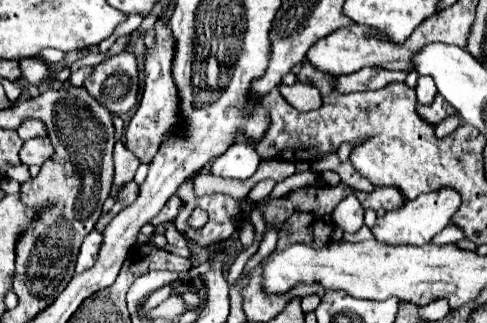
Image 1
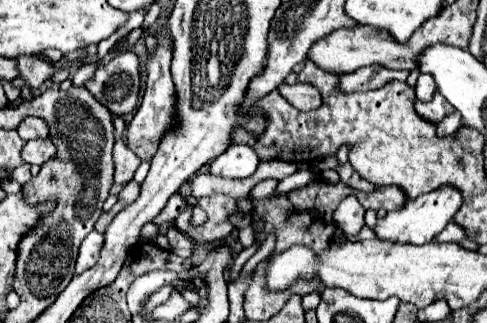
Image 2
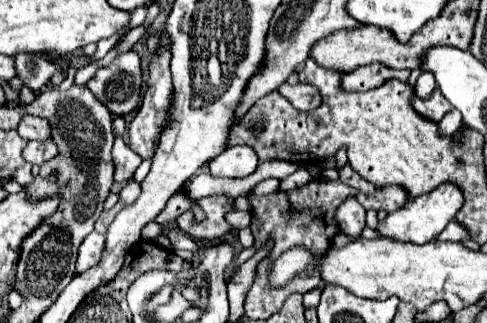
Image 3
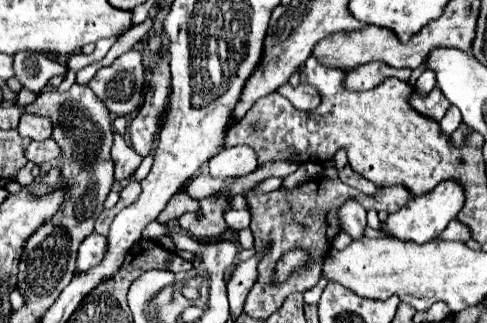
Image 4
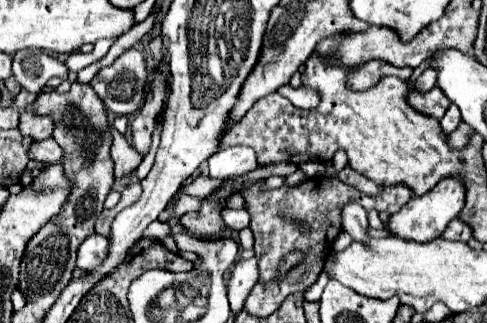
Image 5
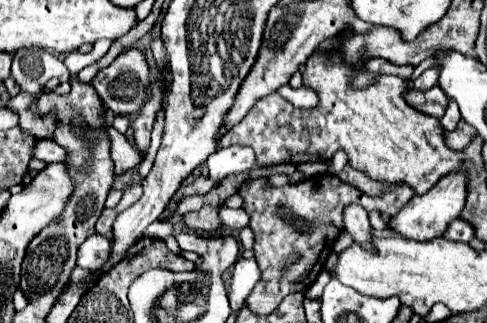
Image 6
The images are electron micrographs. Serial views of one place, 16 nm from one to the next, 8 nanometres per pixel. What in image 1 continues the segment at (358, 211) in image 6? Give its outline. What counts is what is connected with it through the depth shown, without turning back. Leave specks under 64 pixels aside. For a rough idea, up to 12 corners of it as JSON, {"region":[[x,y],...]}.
{"region":[[346,196],[332,216],[336,226],[356,234],[364,226],[364,208]]}

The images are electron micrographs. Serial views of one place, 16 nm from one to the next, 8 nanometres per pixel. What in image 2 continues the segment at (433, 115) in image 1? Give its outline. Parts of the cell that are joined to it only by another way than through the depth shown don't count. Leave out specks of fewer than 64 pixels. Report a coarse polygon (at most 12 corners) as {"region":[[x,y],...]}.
{"region":[[434,92],[432,100],[416,98],[416,112],[438,124],[452,106]]}

